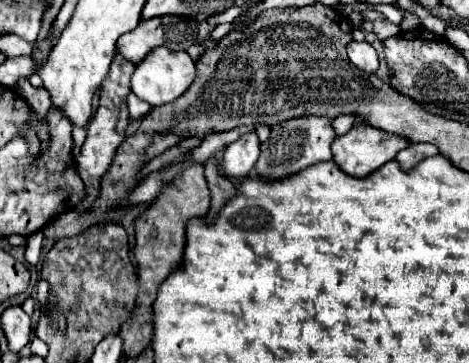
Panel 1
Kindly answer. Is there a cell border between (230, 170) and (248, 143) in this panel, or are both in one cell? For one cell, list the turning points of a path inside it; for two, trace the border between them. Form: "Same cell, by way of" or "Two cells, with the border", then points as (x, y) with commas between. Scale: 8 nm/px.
Same cell, by way of (247, 163)

